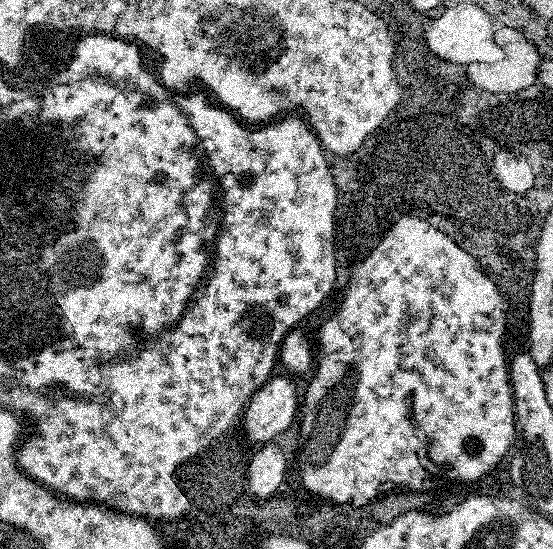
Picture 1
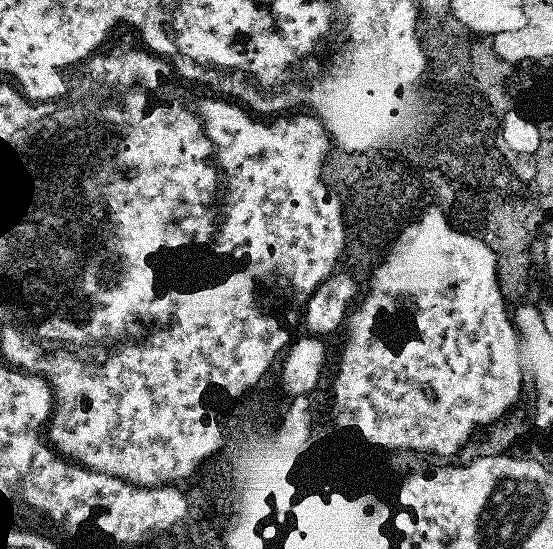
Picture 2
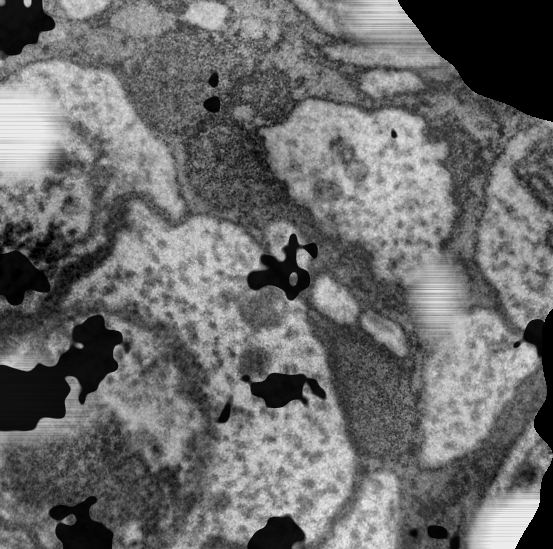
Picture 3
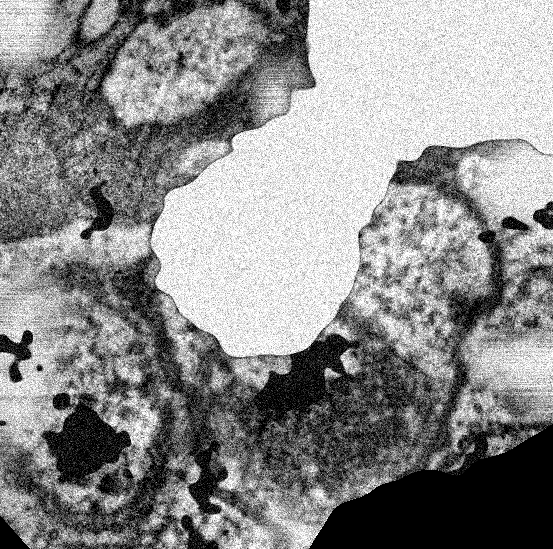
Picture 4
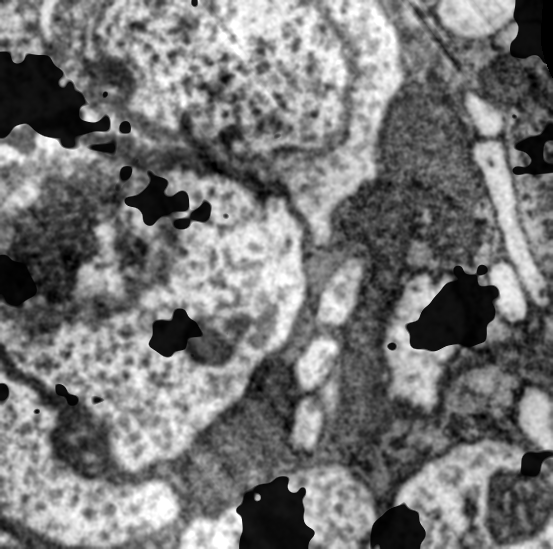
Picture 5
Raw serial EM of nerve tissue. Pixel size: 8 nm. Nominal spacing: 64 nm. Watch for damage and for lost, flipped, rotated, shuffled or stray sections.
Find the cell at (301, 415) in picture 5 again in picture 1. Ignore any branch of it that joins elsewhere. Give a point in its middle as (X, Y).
(266, 474)

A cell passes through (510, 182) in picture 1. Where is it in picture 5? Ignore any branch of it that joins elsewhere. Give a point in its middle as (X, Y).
(489, 122)

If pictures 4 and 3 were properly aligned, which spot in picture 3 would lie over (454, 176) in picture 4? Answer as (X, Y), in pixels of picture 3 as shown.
(366, 469)

